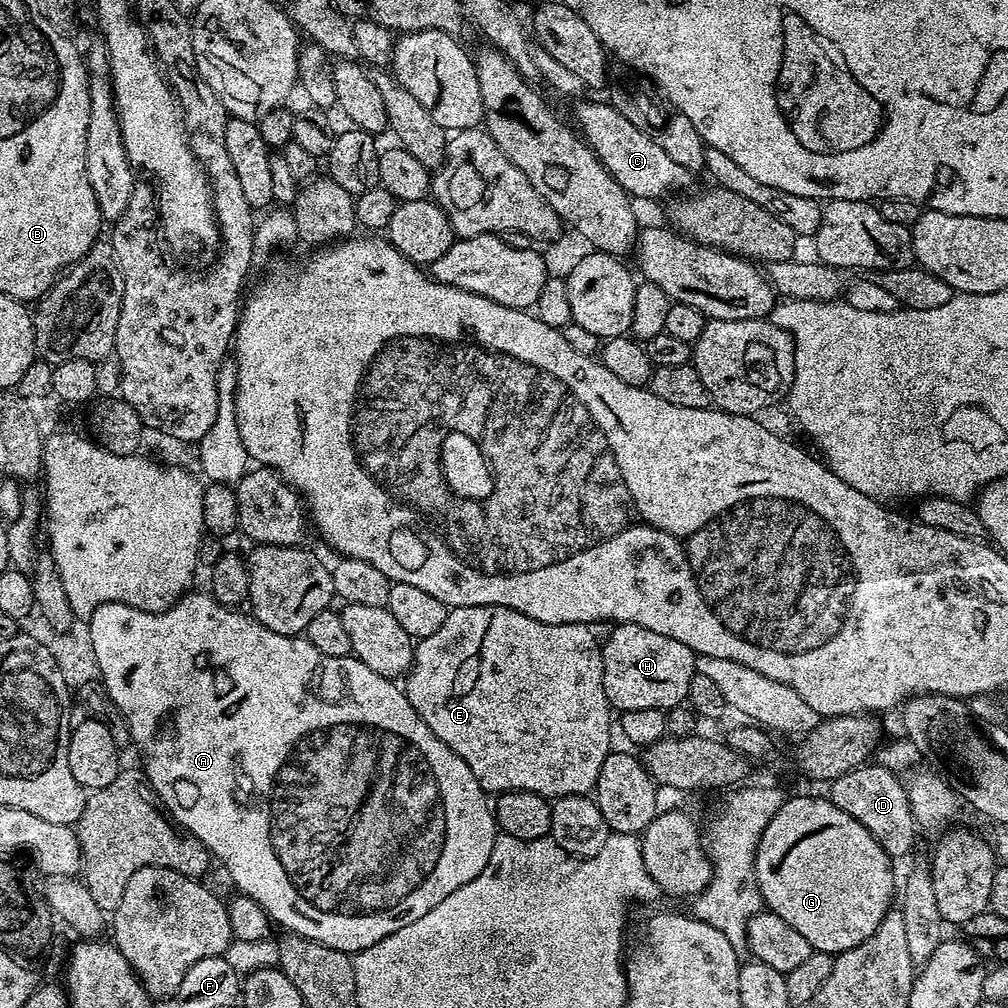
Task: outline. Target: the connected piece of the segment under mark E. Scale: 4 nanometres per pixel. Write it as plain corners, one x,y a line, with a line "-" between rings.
487,604
486,606
466,606
449,611
446,622
442,622
442,630
434,630
425,640
415,645
412,654
412,666
402,680
402,687
410,706
418,710
418,718
434,730
434,734
458,758
470,766
474,778
489,794
502,792
533,792
551,802
563,796
587,796
593,791
598,782
598,773
602,770
602,762
606,762
608,753
613,751
612,732
614,736
614,709
608,703
606,690
602,682
602,644
591,627
587,624
547,624
538,622
534,618
526,618
518,610
510,610
506,606

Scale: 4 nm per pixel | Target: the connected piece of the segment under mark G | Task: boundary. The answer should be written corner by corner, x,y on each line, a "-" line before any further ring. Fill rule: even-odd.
789,795
785,799
778,814
774,814
774,818
770,818
770,822
758,842
756,877
760,887
760,898
767,911
778,914
778,918
782,918
782,922
794,926
794,930
798,930
798,934
803,934
806,937
806,942
810,942
810,946
815,951
839,954
866,942
866,938
870,938
870,934
874,934
874,930
878,930
882,918
886,918
886,914
893,907
892,895
895,897
898,892
898,876
896,880
895,874
892,873
893,857
888,856
886,850
882,850
882,846
878,846
878,842
874,842
874,834
870,834
870,830
866,830
866,826
862,826
862,822
850,818
850,814
846,814
846,810
838,810
838,806
834,806
831,800
823,795
820,796

